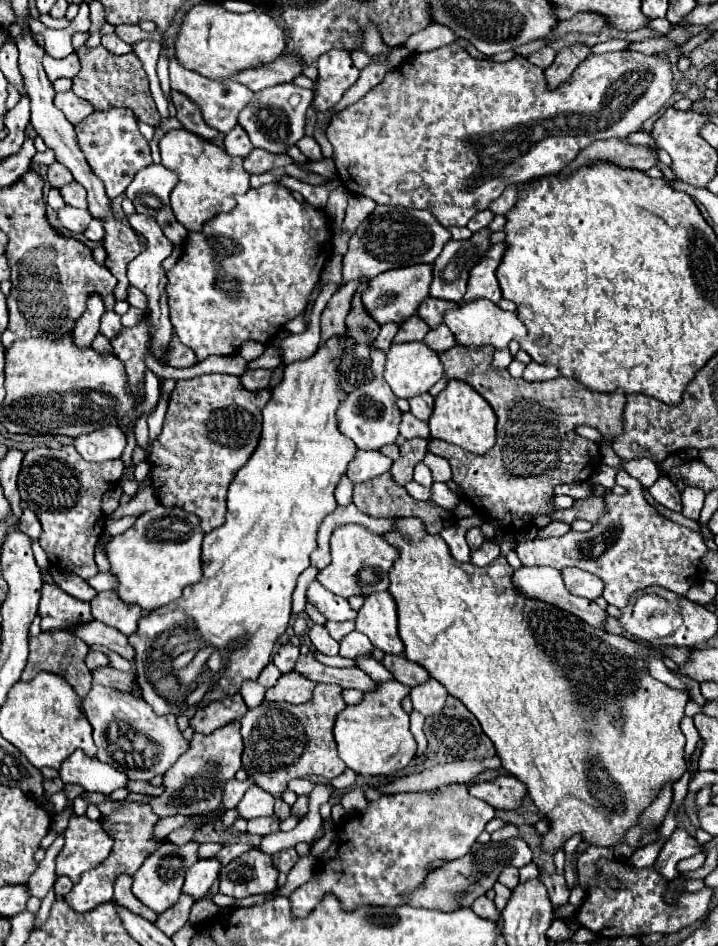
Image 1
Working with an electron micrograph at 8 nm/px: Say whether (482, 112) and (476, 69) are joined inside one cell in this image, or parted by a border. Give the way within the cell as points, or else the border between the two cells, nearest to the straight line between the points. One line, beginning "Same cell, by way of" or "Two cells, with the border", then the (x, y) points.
Same cell, by way of (485, 91)

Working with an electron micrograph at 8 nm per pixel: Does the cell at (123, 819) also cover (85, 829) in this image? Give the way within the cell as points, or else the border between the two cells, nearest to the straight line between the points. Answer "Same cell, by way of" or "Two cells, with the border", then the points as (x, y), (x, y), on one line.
Two cells, with the border (75, 885), (80, 881), (84, 872), (93, 870), (98, 864), (102, 864), (112, 851), (114, 840), (110, 838), (107, 832), (104, 832), (101, 821)

